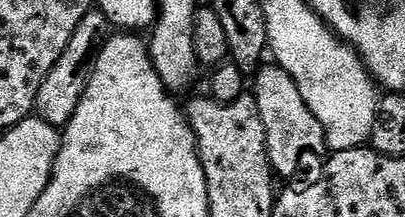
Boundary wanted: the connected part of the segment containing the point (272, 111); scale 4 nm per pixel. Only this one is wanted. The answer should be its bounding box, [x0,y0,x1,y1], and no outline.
[254,64,328,178]

